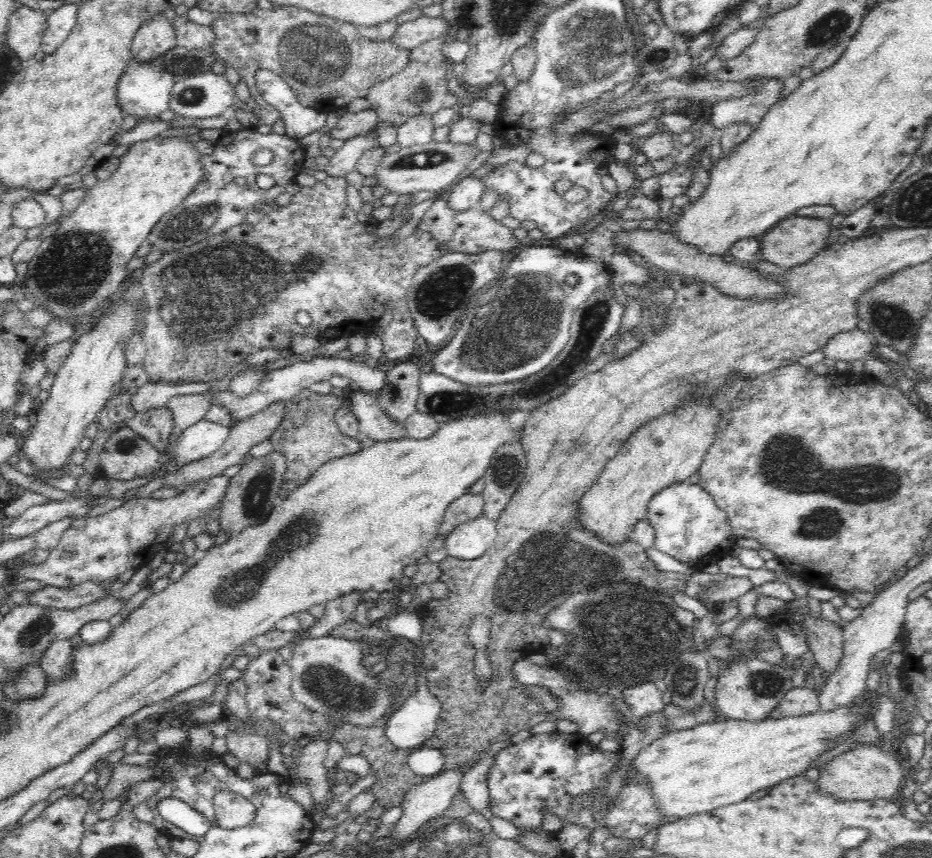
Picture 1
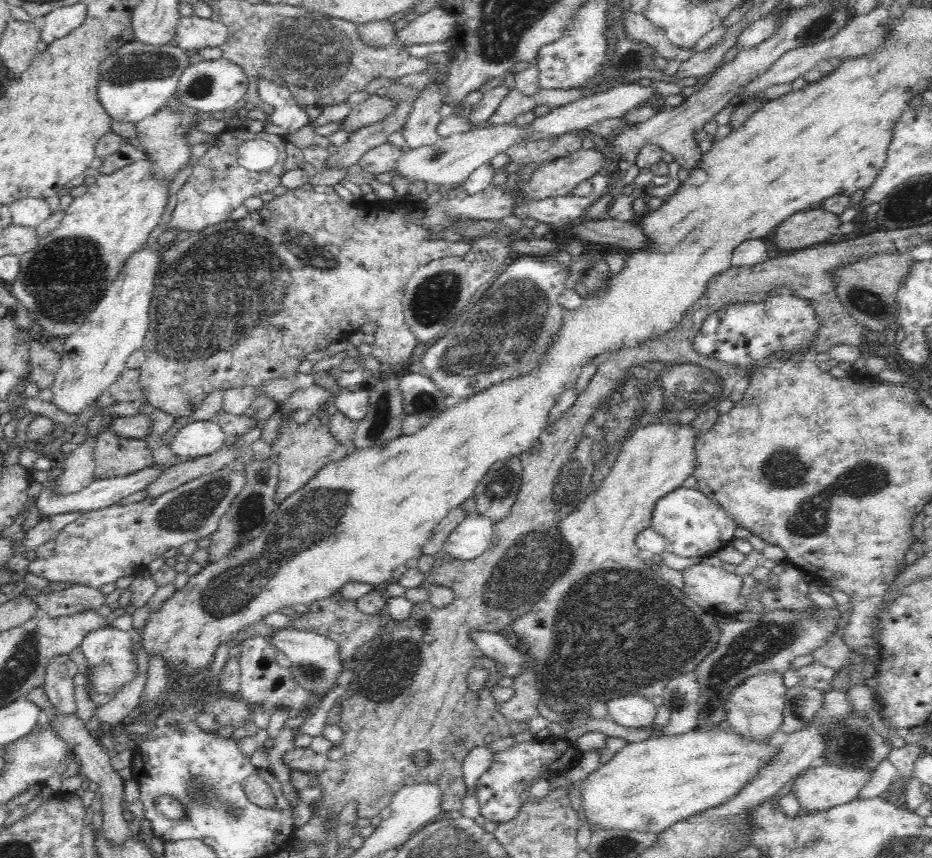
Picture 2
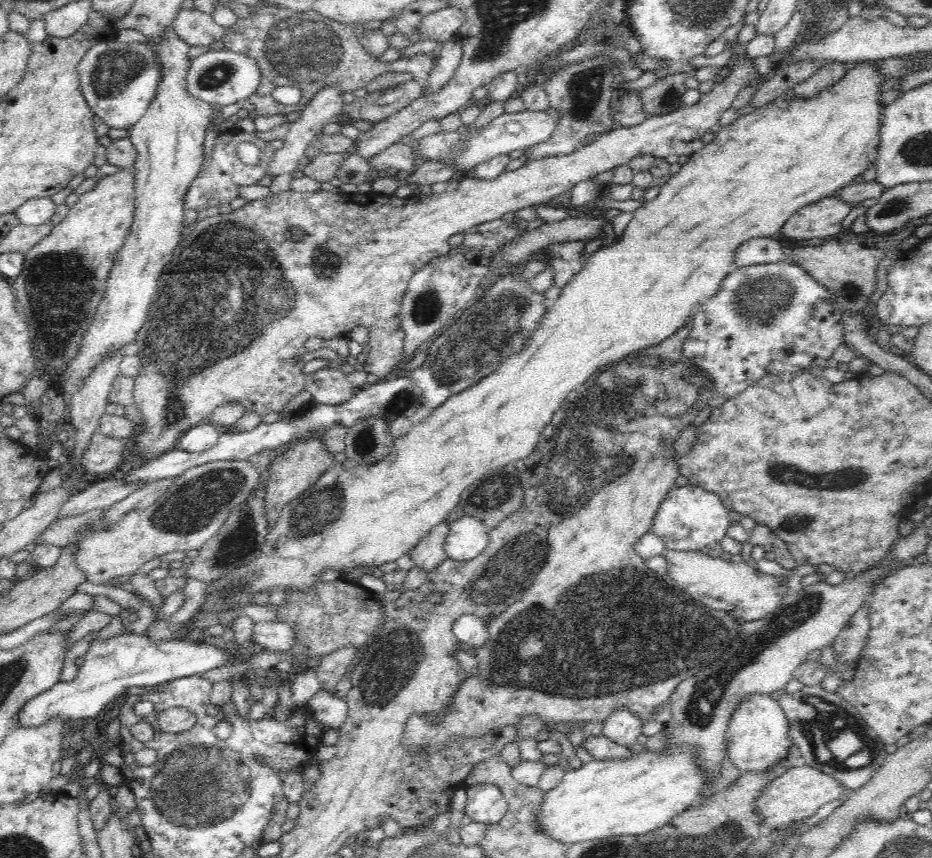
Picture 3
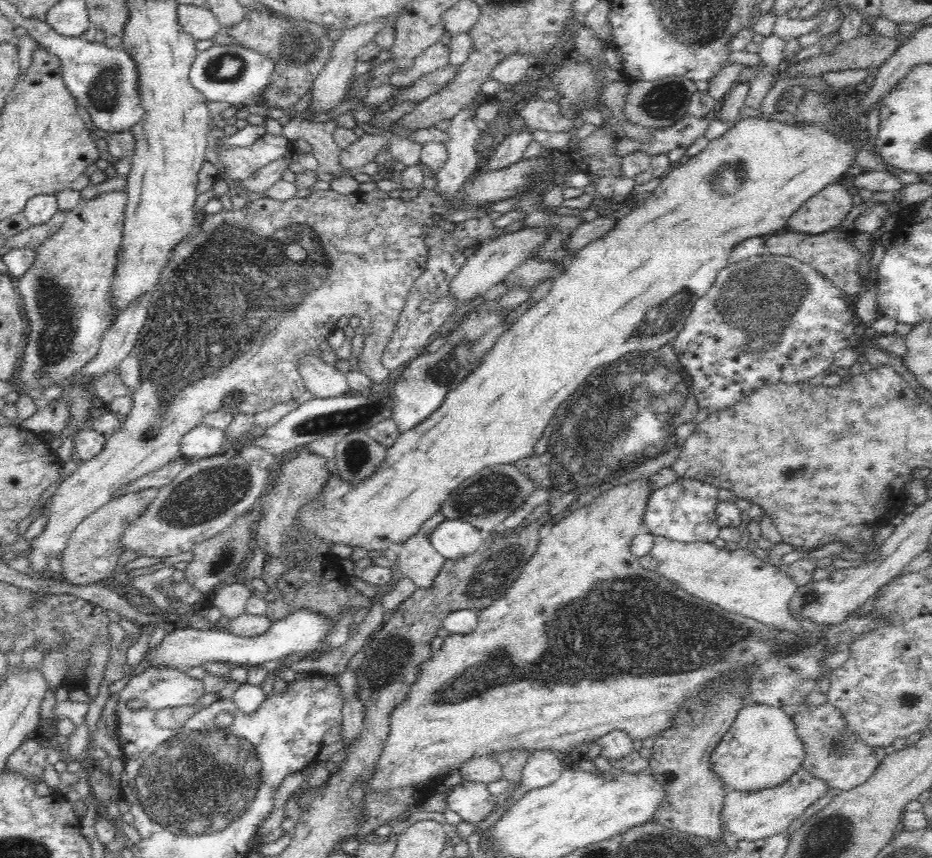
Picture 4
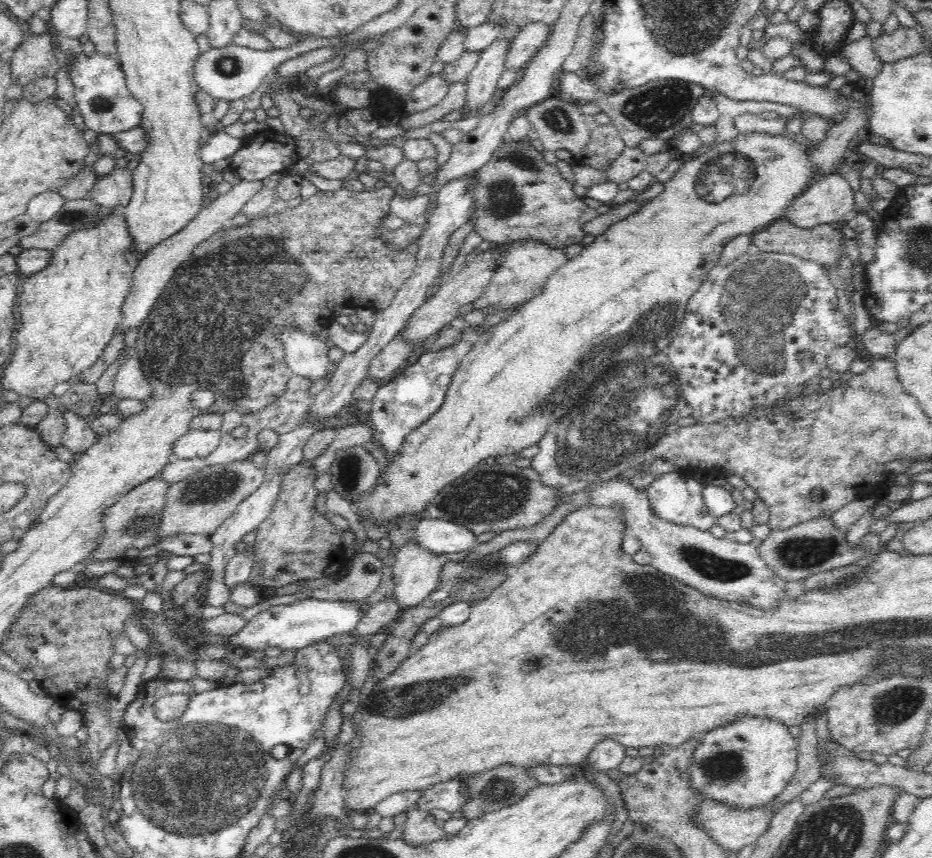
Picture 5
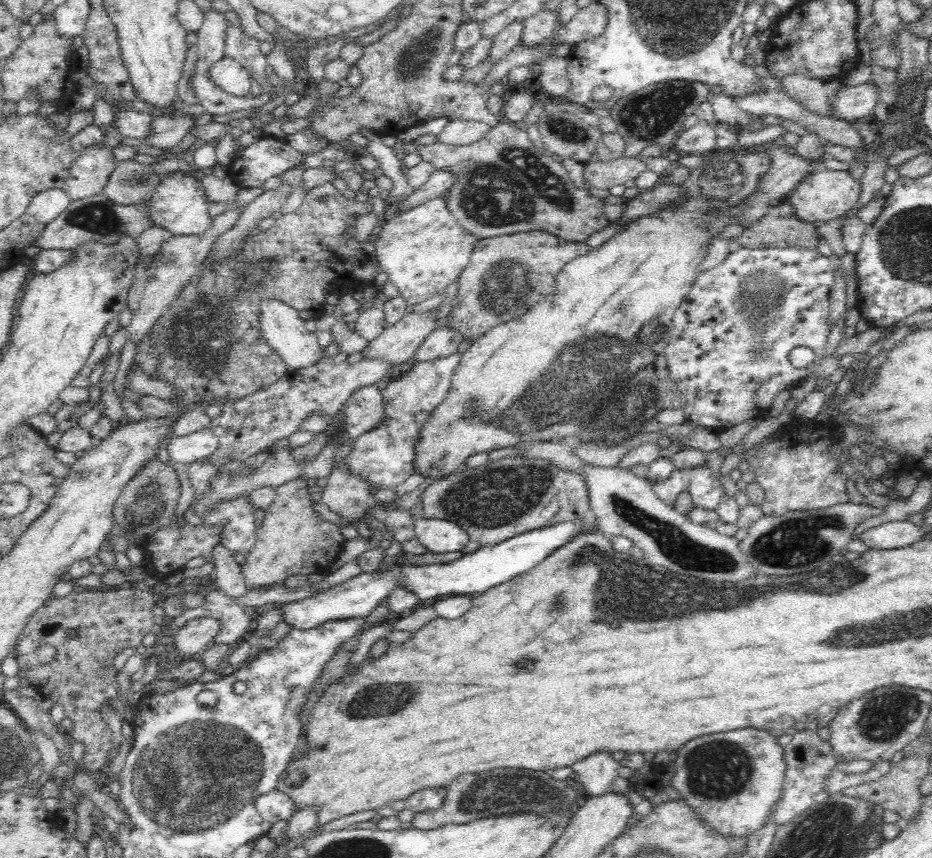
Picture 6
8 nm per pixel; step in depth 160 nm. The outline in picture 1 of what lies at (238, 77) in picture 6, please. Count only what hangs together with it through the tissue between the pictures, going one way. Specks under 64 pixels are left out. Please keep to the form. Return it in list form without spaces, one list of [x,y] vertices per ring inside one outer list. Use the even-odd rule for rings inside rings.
[[[208,71],[176,82],[169,106],[186,119],[215,121],[234,105],[234,96],[234,86],[225,75]]]

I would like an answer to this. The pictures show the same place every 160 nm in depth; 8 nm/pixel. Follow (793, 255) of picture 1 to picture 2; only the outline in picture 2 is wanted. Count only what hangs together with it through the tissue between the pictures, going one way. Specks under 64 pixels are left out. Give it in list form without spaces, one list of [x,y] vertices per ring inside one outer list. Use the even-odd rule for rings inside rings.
[[[818,206],[802,209],[776,227],[774,242],[780,254],[789,254],[839,234],[840,225],[839,214],[832,211]]]

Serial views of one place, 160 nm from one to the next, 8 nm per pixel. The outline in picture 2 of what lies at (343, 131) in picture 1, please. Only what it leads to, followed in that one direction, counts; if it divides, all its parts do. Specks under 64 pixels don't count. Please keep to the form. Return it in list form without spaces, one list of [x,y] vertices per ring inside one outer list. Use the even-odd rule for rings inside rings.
[[[370,95],[367,100],[352,108],[344,119],[342,129],[350,134],[363,126],[384,120],[386,116],[390,116],[392,112],[396,111],[396,108],[396,100]]]

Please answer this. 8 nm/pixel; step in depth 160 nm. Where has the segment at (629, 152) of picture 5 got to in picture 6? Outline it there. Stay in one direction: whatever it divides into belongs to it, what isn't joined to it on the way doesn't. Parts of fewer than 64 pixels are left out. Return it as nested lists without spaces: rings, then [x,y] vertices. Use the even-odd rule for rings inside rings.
[[[624,156],[606,162],[590,160],[585,163],[584,180],[594,188],[609,189],[637,179],[646,170],[647,164],[640,157]]]

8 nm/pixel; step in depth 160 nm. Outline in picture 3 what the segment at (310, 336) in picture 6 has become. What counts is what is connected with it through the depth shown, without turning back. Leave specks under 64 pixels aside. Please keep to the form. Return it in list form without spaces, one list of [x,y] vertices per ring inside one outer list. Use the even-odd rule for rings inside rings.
[[[326,367],[305,376],[305,391],[313,396],[316,403],[335,405],[347,401],[358,390],[349,382],[346,374]]]

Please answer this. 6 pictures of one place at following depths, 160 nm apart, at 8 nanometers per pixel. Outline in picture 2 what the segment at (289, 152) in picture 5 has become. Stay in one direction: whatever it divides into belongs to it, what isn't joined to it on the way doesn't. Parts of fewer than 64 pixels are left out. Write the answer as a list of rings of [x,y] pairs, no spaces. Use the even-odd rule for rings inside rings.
[[[227,128],[217,141],[205,152],[199,161],[192,166],[192,173],[188,176],[183,186],[176,193],[176,207],[171,212],[171,219],[167,228],[178,230],[177,235],[188,230],[199,231],[207,226],[218,224],[230,219],[230,213],[242,205],[249,196],[259,196],[263,192],[272,192],[280,186],[284,174],[283,164],[286,158],[286,140],[281,135],[261,131],[258,134],[249,132],[246,128]],[[250,139],[264,139],[271,142],[279,153],[277,164],[268,171],[251,172],[240,166],[238,162],[239,146]]]

